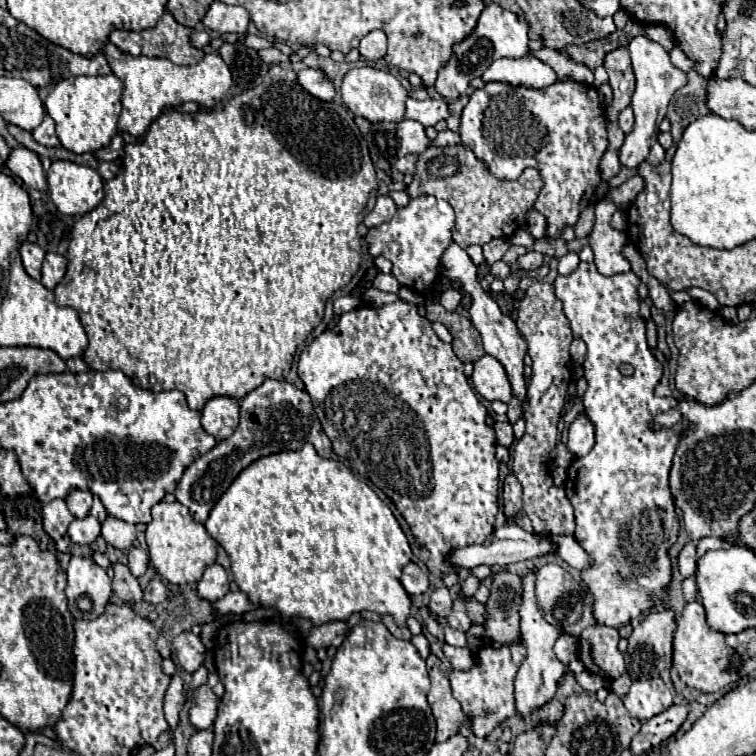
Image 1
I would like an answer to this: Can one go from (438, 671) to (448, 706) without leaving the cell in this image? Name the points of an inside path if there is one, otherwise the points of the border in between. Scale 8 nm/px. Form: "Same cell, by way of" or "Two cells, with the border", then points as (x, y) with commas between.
Same cell, by way of (438, 690)

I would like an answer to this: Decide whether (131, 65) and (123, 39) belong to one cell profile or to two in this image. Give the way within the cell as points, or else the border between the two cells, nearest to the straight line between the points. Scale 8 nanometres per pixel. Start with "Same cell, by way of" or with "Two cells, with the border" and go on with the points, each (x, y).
Two cells, with the border (110, 41), (122, 52), (132, 54), (132, 56), (148, 55), (150, 58), (168, 58), (174, 64), (186, 66)

